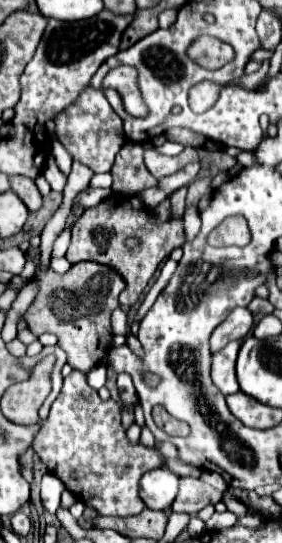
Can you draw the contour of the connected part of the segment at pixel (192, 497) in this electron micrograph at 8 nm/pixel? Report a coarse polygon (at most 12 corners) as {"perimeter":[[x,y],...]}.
{"perimeter":[[195,477],[179,479],[175,513],[195,515],[221,493]]}

